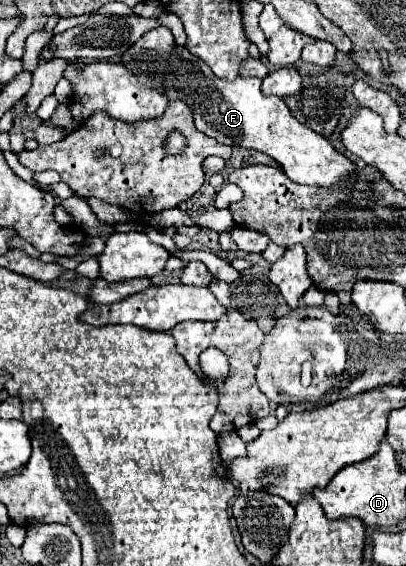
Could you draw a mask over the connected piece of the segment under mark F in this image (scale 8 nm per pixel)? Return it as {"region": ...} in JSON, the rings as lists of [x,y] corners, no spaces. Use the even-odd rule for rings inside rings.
{"region":[[[158,26],[146,32],[136,44],[132,44],[120,60],[134,76],[140,76],[150,88],[162,90],[162,94],[170,100],[184,100],[192,112],[196,128],[222,144],[244,146],[260,150],[272,156],[286,176],[298,184],[308,186],[354,186],[366,190],[364,182],[352,182],[348,178],[358,170],[358,166],[342,156],[328,138],[312,132],[304,124],[300,124],[284,100],[266,98],[260,92],[262,80],[258,78],[236,78],[234,82],[216,78],[210,66],[190,54],[186,46],[176,46],[172,32],[166,26]],[[148,76],[148,78],[144,78]]]}

